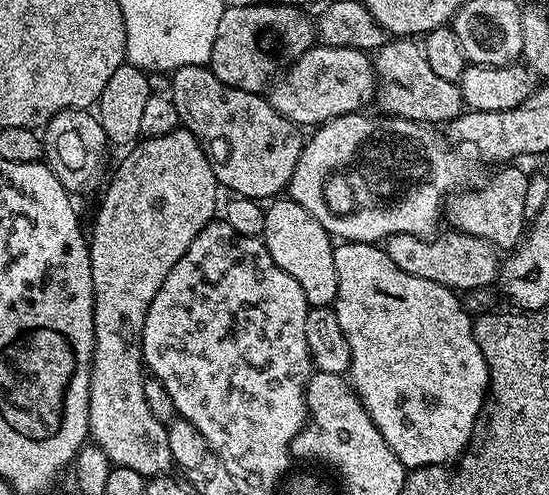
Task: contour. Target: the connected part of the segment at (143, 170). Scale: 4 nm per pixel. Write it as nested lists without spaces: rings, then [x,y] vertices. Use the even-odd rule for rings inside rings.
[[[183,126],[171,134],[159,138],[145,138],[132,145],[121,160],[121,165],[108,177],[105,201],[97,212],[97,221],[91,228],[89,257],[91,278],[95,294],[95,346],[91,370],[91,398],[89,399],[89,434],[92,443],[107,454],[118,468],[139,470],[147,478],[164,476],[174,467],[169,445],[169,430],[151,414],[147,398],[143,394],[143,361],[141,335],[149,303],[159,294],[163,278],[171,274],[171,266],[187,254],[187,246],[195,242],[197,235],[218,215],[217,175],[211,170],[211,162],[201,148],[201,141]]]

